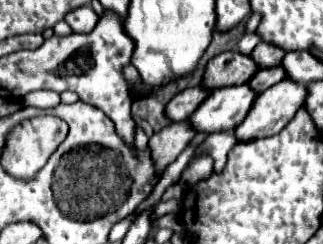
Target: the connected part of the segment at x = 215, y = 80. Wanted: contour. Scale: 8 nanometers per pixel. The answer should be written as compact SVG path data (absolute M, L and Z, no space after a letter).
M222 52L214 56L204 70L202 86L208 90L224 88L232 84L244 84L248 78L254 76L256 64L250 60L250 56L242 56L238 52Z

